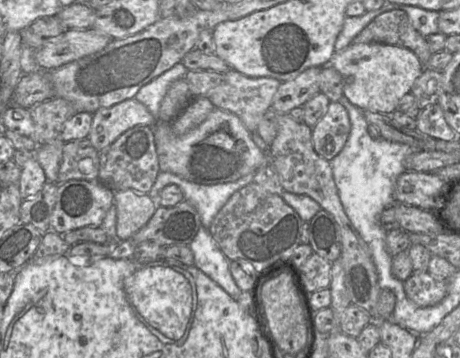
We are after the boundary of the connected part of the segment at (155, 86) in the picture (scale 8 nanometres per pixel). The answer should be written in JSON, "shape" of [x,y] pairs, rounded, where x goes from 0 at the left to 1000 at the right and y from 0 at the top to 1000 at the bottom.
{"shape":[[[391,170],[367,196],[313,237],[293,265],[293,277],[311,288],[343,341],[343,321],[350,285],[370,243],[387,223],[402,218],[409,193]]]}

